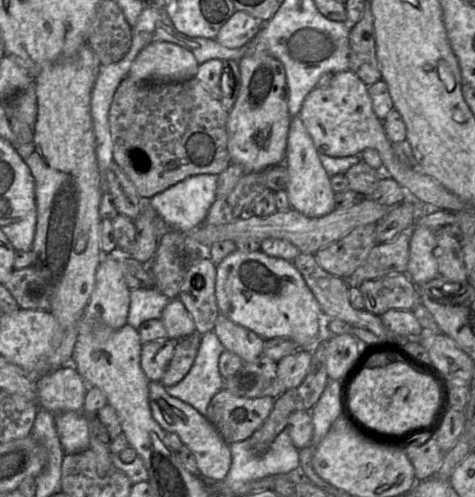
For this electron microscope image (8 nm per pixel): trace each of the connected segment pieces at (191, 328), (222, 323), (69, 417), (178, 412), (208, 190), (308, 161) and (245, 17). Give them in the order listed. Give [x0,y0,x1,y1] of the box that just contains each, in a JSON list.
[[160,298,196,340],[214,313,265,363],[55,412,90,454],[149,382,232,481],[147,174,218,232],[285,116,335,217],[215,11,264,49]]

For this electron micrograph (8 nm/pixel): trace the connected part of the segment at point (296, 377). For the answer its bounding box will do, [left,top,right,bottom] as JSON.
[277,349,312,392]

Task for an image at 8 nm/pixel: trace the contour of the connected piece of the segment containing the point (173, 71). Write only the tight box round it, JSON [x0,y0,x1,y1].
[128,42,199,83]

